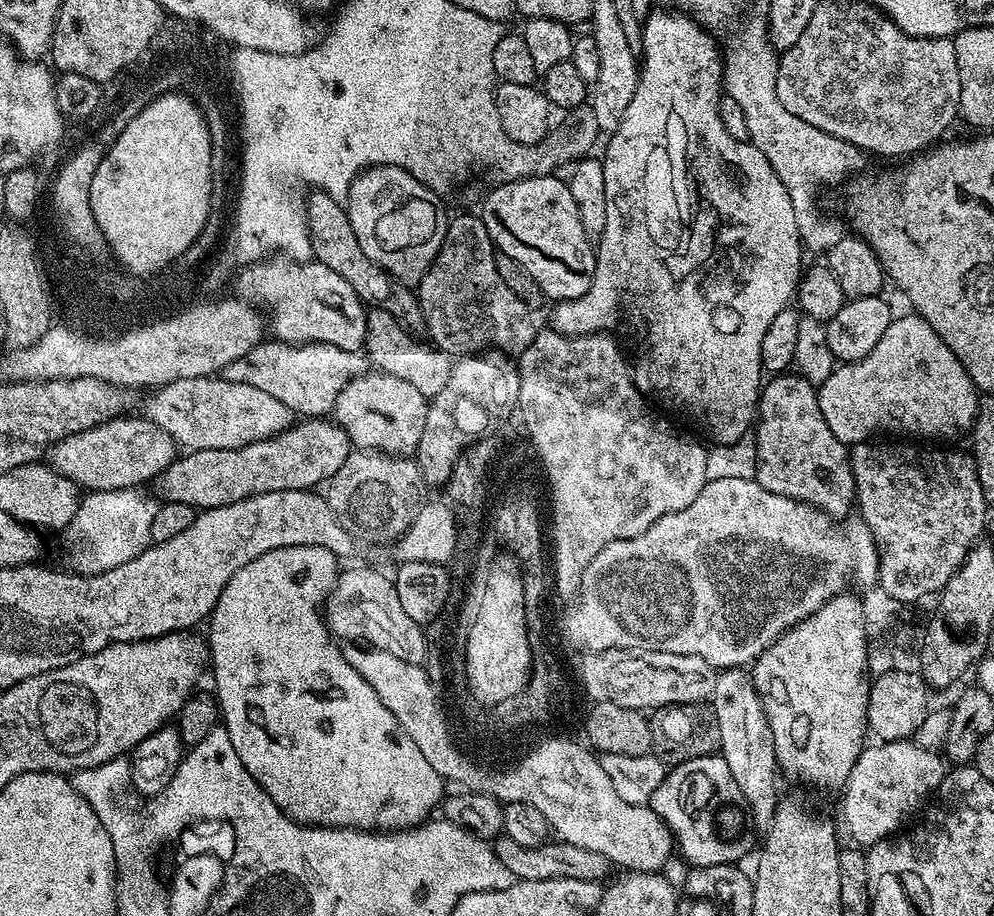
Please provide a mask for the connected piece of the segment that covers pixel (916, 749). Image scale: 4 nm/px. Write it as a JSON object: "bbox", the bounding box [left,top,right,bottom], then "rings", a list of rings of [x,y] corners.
{"bbox":[842,740,948,847],"rings":[[[912,740],[878,742],[865,747],[842,790],[844,822],[857,845],[871,847],[895,835],[904,818],[933,795],[948,771],[945,759]]]}

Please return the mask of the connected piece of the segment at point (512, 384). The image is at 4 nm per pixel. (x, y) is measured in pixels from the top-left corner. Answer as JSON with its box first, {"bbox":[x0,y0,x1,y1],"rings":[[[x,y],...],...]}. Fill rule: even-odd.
{"bbox":[414,350,520,489],"rings":[[[488,350],[483,354],[459,357],[453,363],[452,373],[446,386],[442,386],[442,390],[438,390],[438,394],[428,401],[428,413],[426,422],[422,426],[422,438],[414,453],[416,465],[420,467],[422,478],[429,489],[436,488],[439,484],[440,487],[447,485],[460,453],[477,440],[489,435],[488,431],[492,428],[492,420],[504,420],[511,412],[513,415],[517,411],[520,403],[519,389],[520,370],[517,361],[503,352]]]}

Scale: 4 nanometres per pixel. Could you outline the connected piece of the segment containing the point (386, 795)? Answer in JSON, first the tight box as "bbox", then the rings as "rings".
{"bbox":[206,546,446,832],"rings":[[[286,546],[282,550],[270,550],[270,554],[262,554],[262,558],[254,558],[254,562],[246,562],[230,582],[222,590],[211,616],[206,621],[208,636],[206,643],[210,653],[210,676],[216,679],[214,695],[220,705],[220,715],[224,728],[230,734],[230,742],[234,742],[234,751],[242,758],[242,766],[250,770],[254,782],[274,798],[276,805],[299,824],[319,826],[322,828],[357,828],[360,832],[402,832],[405,828],[415,828],[425,823],[437,811],[438,805],[446,795],[446,781],[443,776],[426,762],[422,750],[414,746],[410,734],[398,726],[398,718],[382,706],[382,698],[374,694],[374,686],[346,662],[341,645],[330,635],[327,623],[322,615],[322,605],[336,585],[338,575],[338,558],[330,550],[322,546]]]}

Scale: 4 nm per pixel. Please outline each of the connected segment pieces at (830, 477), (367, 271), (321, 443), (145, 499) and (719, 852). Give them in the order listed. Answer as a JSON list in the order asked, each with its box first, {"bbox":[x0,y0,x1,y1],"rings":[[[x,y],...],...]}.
[{"bbox":[754,374,856,518],"rings":[[[776,374],[769,380],[772,381],[770,381],[769,384],[767,381],[767,383],[761,387],[760,399],[758,401],[758,419],[754,424],[754,439],[757,446],[757,470],[755,480],[762,486],[766,486],[766,490],[770,490],[774,494],[782,494],[786,498],[801,500],[803,504],[808,504],[811,508],[817,508],[819,512],[825,512],[827,516],[843,518],[849,515],[849,513],[853,511],[856,498],[856,483],[854,482],[854,474],[852,473],[850,452],[841,440],[834,438],[834,430],[830,430],[830,426],[826,426],[826,418],[822,418],[817,385],[811,384],[805,376],[799,374]]]},{"bbox":[306,190,422,326],"rings":[[[319,190],[313,191],[311,195],[308,204],[306,200],[306,219],[315,263],[330,266],[334,274],[346,278],[346,282],[354,286],[365,305],[373,309],[385,308],[395,320],[399,320],[405,326],[419,325],[422,317],[417,293],[411,287],[394,280],[385,268],[378,266],[376,260],[366,256],[358,244],[358,238],[354,238],[354,226],[350,226],[348,213],[342,207],[341,201]]]},{"bbox":[154,418,353,510],"rings":[[[304,418],[285,432],[241,448],[185,451],[177,455],[166,470],[158,473],[154,492],[163,502],[186,502],[186,506],[203,510],[230,506],[242,502],[242,498],[254,498],[258,494],[303,488],[312,490],[342,470],[342,462],[346,462],[353,448],[348,435],[331,419]]]},{"bbox":[64,488,157,576],"rings":[[[140,488],[81,495],[78,510],[64,534],[64,548],[69,552],[67,567],[81,576],[93,576],[114,570],[114,566],[122,566],[122,562],[130,562],[130,558],[138,558],[138,554],[152,544],[150,526],[157,507],[157,497],[147,496]]]},{"bbox":[650,754,753,868],"rings":[[[719,754],[699,756],[675,765],[665,775],[662,784],[654,790],[650,806],[654,814],[658,814],[658,818],[662,818],[662,822],[671,828],[679,855],[681,852],[693,868],[723,864],[739,865],[740,859],[752,848],[753,829],[750,827],[750,817],[742,798],[742,790],[738,790],[738,782],[734,782],[730,766],[726,766],[723,756]]]}]

